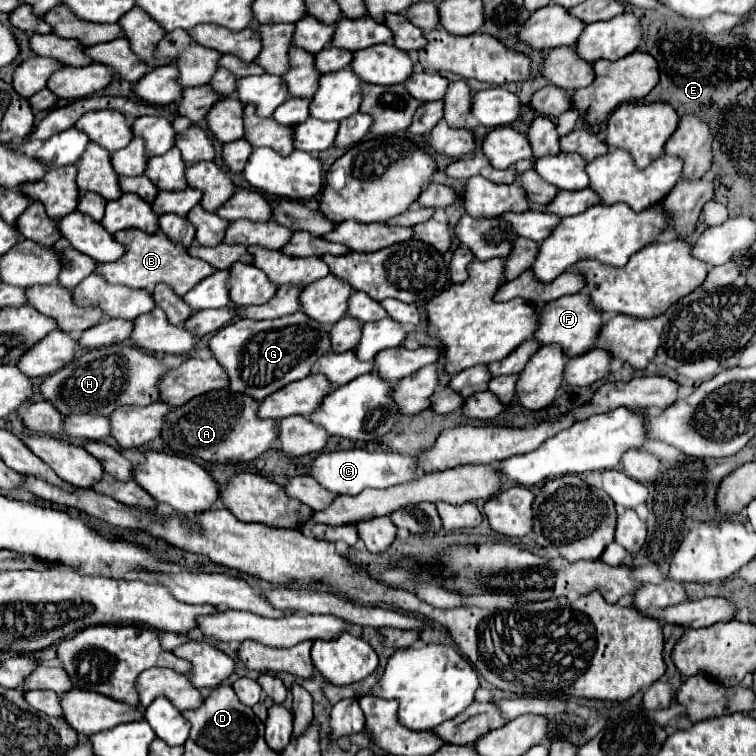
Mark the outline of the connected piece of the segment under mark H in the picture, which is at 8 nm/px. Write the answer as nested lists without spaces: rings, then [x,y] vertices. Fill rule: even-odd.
[[[133,343],[105,345],[83,353],[73,363],[65,365],[61,371],[53,373],[41,385],[41,393],[51,401],[63,415],[99,413],[111,415],[115,409],[127,405],[149,405],[159,401],[157,381],[165,377],[167,365],[153,353],[137,349]]]

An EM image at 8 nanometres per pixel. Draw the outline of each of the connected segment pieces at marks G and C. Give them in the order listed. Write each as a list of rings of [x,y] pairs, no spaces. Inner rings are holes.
[[[299,311],[271,321],[235,319],[211,337],[209,347],[213,357],[227,369],[229,387],[263,401],[281,387],[307,377],[313,363],[331,351],[331,341],[329,325],[321,325],[319,321],[313,321],[311,317],[305,317],[303,311]]]
[[[349,449],[349,451],[335,451],[323,453],[307,465],[307,475],[313,477],[321,487],[329,489],[337,495],[357,495],[367,487],[373,489],[387,489],[405,481],[411,481],[415,475],[421,475],[417,469],[417,459],[399,453],[369,453],[363,449]]]

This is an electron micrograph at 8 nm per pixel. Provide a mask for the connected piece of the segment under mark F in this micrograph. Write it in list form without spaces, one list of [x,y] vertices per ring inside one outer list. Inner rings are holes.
[[[581,291],[575,295],[565,295],[561,299],[549,301],[545,305],[535,339],[543,345],[545,343],[559,343],[563,347],[565,355],[571,359],[571,357],[587,353],[589,349],[595,347],[597,329],[601,329],[603,323],[605,323],[605,315],[597,313],[597,309],[593,309],[593,305],[589,305],[589,291]]]

